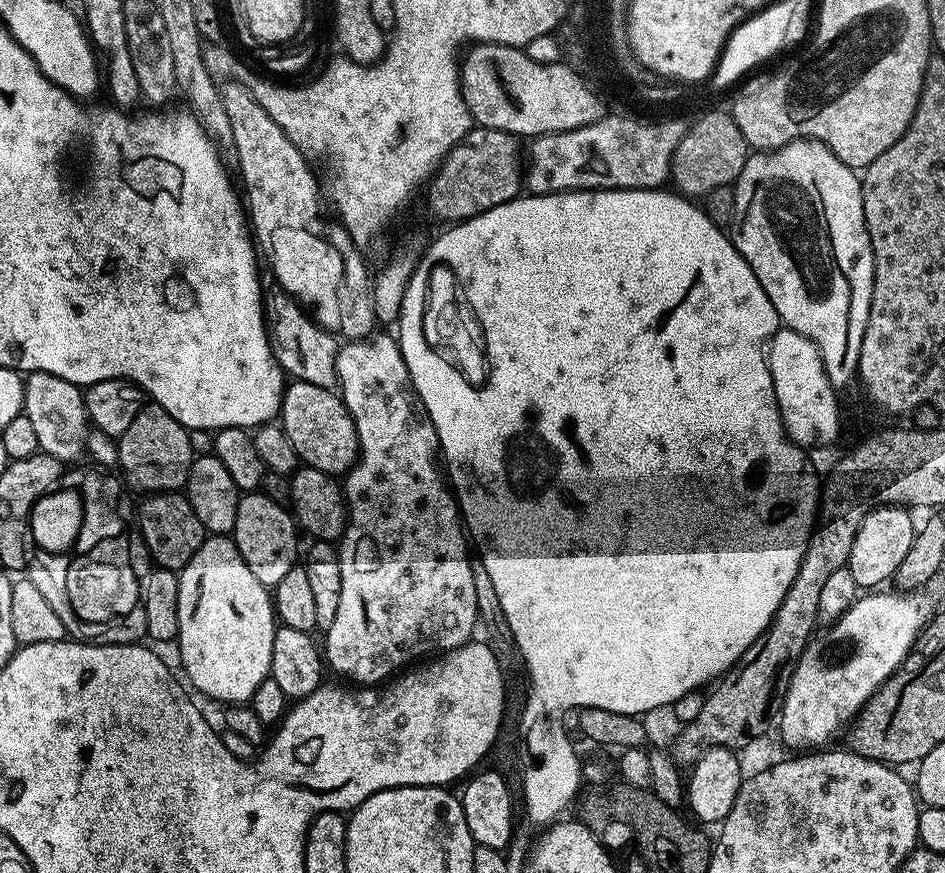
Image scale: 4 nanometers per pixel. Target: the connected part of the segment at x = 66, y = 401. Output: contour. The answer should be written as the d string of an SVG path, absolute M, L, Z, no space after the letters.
M29 372L24 382L24 410L23 415L30 418L31 424L34 425L34 431L38 433L38 442L40 443L40 451L45 452L48 456L53 456L55 460L67 462L67 460L76 460L83 452L86 452L86 436L84 440L84 424L86 428L86 413L84 410L84 394L81 385L71 384L66 378L58 378L54 374L46 374L45 372Z

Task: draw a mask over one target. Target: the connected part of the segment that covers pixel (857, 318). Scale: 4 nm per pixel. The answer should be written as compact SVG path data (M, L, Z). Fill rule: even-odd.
M795 140L784 148L760 150L749 155L745 168L737 177L737 205L748 204L738 220L740 233L734 236L736 249L746 258L750 270L762 282L766 298L774 302L785 328L793 328L816 344L828 381L840 390L855 381L860 366L862 338L870 318L872 287L876 263L872 242L864 221L862 180L853 169L842 163L832 151L817 140Z

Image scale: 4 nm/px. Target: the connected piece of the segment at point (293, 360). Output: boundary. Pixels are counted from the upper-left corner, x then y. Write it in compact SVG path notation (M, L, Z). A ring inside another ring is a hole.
M283 290L267 293L266 327L272 356L292 380L305 380L314 386L335 389L338 340L329 329L321 328L299 300Z

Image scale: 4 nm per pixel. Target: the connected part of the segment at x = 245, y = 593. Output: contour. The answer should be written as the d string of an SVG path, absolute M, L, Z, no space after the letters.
M212 534L190 558L185 568L179 569L178 586L178 634L175 641L180 645L182 672L188 675L187 683L197 688L209 701L224 706L244 706L263 680L269 679L272 670L272 651L278 621L269 589L246 566L244 553L228 534Z

